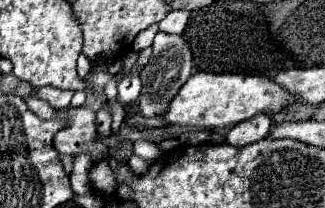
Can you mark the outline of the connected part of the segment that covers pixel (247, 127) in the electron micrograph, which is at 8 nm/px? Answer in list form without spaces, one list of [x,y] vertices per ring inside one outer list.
[[[255,114],[251,120],[243,120],[243,122],[235,124],[227,134],[227,142],[237,148],[259,142],[267,136],[269,126],[271,126],[269,114]]]

